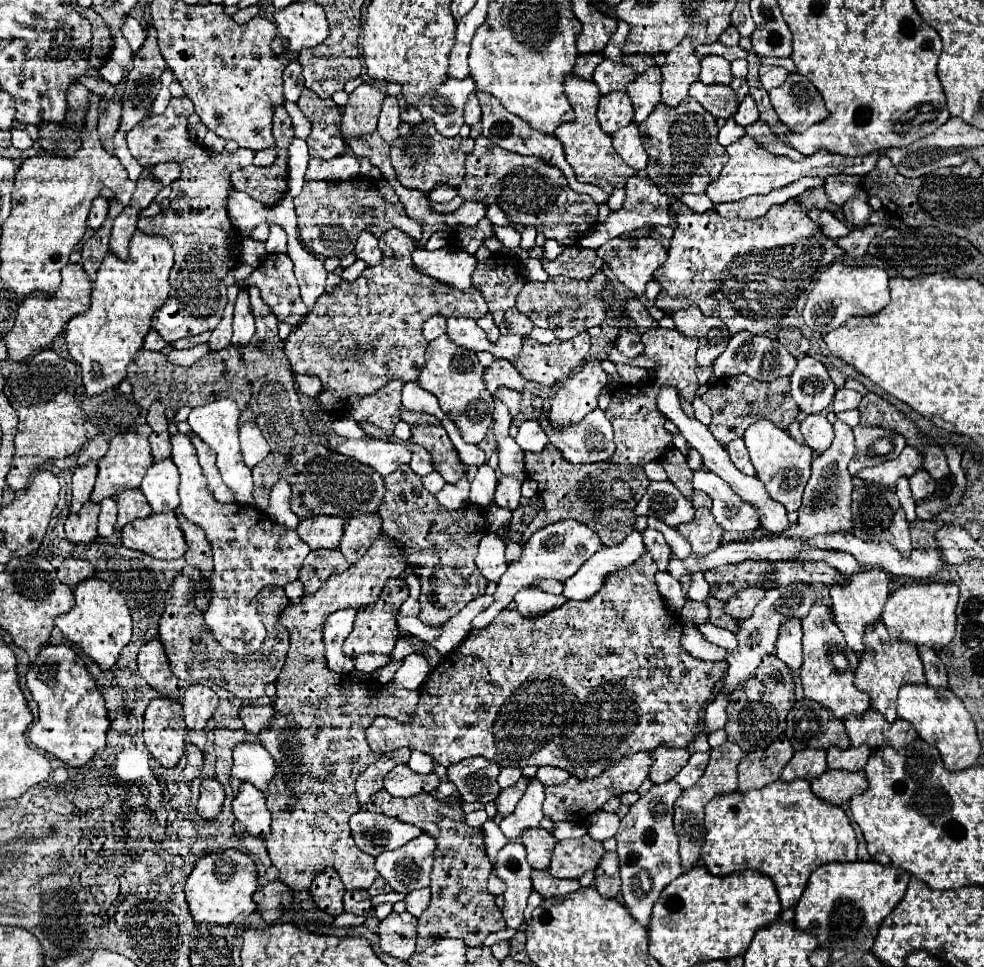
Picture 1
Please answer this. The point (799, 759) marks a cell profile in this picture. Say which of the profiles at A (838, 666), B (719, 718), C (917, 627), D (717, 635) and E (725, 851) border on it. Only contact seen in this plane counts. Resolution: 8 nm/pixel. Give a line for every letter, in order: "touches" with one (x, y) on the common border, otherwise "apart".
A: apart
B: apart
C: apart
D: apart
E: touches (794, 779)

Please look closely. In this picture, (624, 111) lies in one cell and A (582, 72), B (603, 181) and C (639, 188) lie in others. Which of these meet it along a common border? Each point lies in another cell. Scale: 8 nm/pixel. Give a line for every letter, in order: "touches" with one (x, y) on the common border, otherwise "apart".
A: apart
B: touches (598, 119)
C: apart

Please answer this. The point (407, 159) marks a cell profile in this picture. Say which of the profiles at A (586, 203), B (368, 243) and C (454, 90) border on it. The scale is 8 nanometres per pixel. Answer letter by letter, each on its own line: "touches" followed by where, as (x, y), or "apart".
A: touches (465, 171)
B: apart
C: touches (438, 130)

